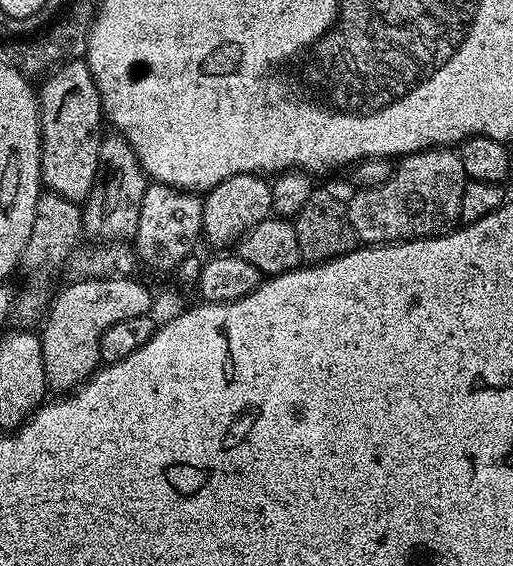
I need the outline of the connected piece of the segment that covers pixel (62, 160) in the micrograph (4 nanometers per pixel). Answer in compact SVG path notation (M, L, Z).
M77 59L67 62L49 72L43 78L44 86L39 86L38 100L40 102L40 175L43 184L51 192L62 195L77 203L88 200L92 187L98 180L100 167L100 121L102 125L102 110L100 108L100 93L92 78L92 72L87 60Z

